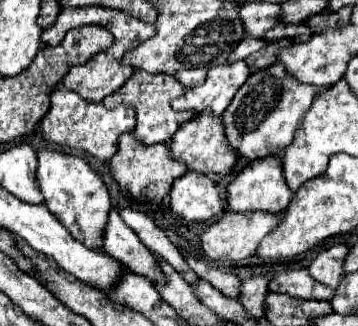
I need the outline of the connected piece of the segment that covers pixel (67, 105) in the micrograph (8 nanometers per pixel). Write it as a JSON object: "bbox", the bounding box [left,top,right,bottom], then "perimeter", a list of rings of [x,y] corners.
{"bbox":[40,86,136,160],"perimeter":[[[58,86],[50,94],[50,102],[50,110],[40,122],[42,138],[46,142],[78,150],[98,160],[110,160],[118,150],[118,136],[124,132],[132,132],[136,126],[136,114],[130,106],[118,106],[114,110],[108,110],[100,102],[84,102],[78,94],[66,90],[64,86]]]}

